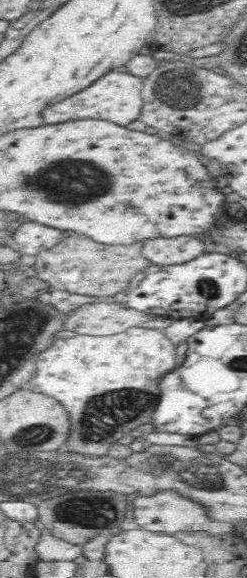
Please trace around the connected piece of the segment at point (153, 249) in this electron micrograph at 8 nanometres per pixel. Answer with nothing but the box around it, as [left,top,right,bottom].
[143,235,205,265]

